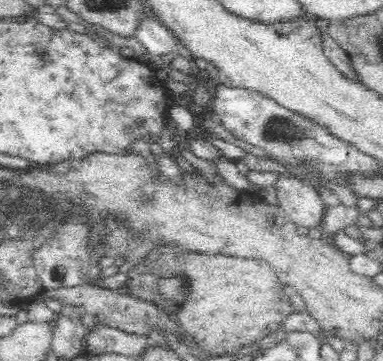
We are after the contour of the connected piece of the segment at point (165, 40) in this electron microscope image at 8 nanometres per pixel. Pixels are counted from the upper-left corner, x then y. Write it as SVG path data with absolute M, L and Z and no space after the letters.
M148 18L146 22L142 22L136 30L134 36L140 40L142 46L146 50L150 50L152 54L162 55L174 52L176 54L184 53L185 50L180 39L170 30L166 28L160 20L156 18Z

